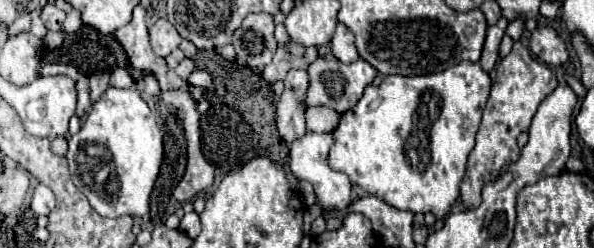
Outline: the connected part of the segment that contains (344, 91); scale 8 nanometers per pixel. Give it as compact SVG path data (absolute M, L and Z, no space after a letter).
M319 57L313 65L309 65L307 69L309 77L311 77L311 85L309 85L309 93L305 99L307 107L313 105L327 105L331 109L335 109L337 113L345 113L347 109L351 109L353 105L357 105L357 101L361 99L365 87L375 79L377 71L365 61L365 59L357 59L353 63L341 63L337 59L325 61L323 57Z

